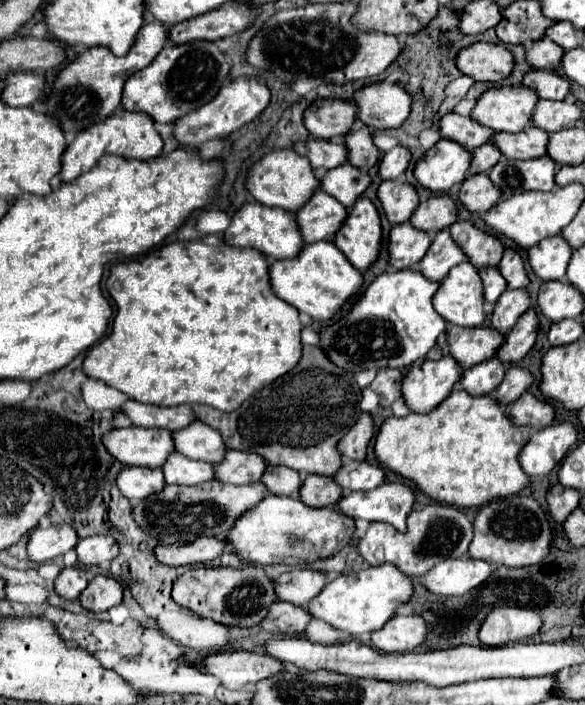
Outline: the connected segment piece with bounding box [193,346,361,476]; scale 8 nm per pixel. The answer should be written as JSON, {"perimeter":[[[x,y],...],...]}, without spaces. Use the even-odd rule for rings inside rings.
{"perimeter":[[[303,346],[303,356],[293,372],[281,376],[255,396],[245,400],[235,412],[195,404],[201,422],[219,430],[227,448],[257,452],[269,464],[283,464],[301,474],[335,476],[341,468],[337,442],[359,420],[361,388],[353,372],[343,370],[327,358],[321,346]]]}

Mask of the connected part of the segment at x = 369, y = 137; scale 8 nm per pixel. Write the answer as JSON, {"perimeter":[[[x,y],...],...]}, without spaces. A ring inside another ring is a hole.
{"perimeter":[[[361,128],[357,132],[347,134],[347,148],[349,148],[349,162],[359,168],[373,168],[379,162],[379,150],[373,144],[373,132],[369,128]]]}

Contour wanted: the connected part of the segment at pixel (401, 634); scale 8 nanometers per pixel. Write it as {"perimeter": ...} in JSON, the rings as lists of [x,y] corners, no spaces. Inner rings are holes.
{"perimeter":[[[401,616],[391,618],[379,632],[373,632],[371,642],[383,652],[411,652],[421,646],[429,630],[423,616]]]}

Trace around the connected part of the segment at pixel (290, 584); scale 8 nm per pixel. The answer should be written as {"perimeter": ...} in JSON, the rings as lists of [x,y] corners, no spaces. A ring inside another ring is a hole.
{"perimeter":[[[295,568],[275,578],[275,592],[279,600],[305,606],[311,602],[327,584],[327,574],[315,568]]]}

